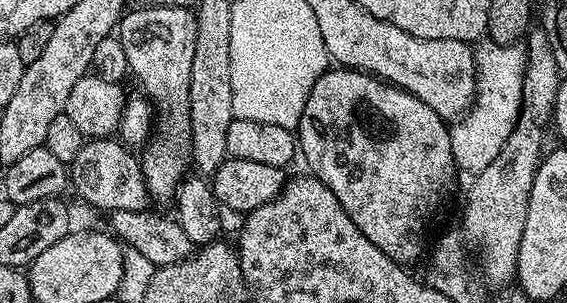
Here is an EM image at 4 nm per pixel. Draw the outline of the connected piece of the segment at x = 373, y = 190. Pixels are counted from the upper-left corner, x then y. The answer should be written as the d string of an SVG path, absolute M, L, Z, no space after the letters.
M330 67L326 69L324 75L318 81L313 82L311 95L307 95L307 103L303 107L303 115L299 126L299 153L302 158L304 156L317 157L316 176L320 177L326 187L331 190L335 199L339 199L339 203L345 208L347 215L355 223L355 227L359 227L359 231L363 231L363 235L367 235L367 239L371 239L371 243L375 243L375 247L379 251L383 251L390 259L402 266L409 267L412 266L412 261L420 259L421 252L423 252L422 257L426 252L425 228L429 225L429 216L432 215L433 209L440 207L445 192L453 185L453 176L458 176L459 173L453 160L449 131L450 126L442 117L435 115L435 111L431 111L431 107L427 107L427 103L423 103L423 99L411 95L398 85L391 85L388 81L383 81L380 77L374 77L371 73L362 73L359 69Z

